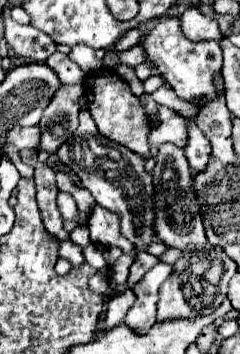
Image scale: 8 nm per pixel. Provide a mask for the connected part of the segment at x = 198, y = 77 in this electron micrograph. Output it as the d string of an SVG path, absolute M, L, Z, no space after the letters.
M166 18L162 22L158 22L150 34L144 38L142 42L148 58L152 60L152 64L158 68L158 72L162 74L162 78L174 88L174 92L184 98L184 100L192 100L198 96L204 96L202 102L216 98L214 92L214 74L220 70L222 66L222 48L214 42L192 42L188 40L178 24L178 18Z

